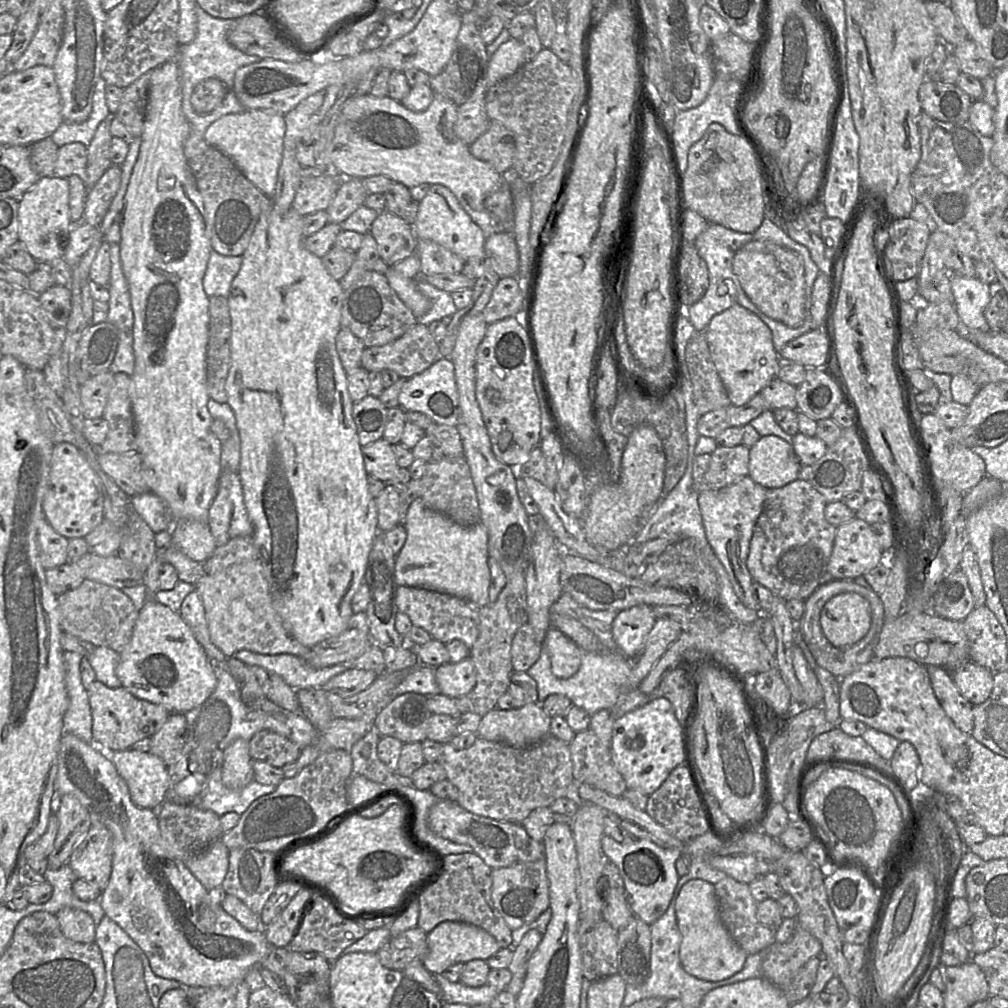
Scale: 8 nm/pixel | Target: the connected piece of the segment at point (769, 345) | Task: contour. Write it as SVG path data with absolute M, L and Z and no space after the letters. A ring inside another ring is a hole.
M733 304L710 320L705 336L712 361L731 405L746 404L776 377L779 355L774 349L771 331L750 310Z

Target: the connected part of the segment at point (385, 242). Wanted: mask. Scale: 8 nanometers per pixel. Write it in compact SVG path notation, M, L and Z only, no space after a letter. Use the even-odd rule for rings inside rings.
M388 211L377 216L370 233L377 243L380 258L388 267L415 253L417 238L412 226Z

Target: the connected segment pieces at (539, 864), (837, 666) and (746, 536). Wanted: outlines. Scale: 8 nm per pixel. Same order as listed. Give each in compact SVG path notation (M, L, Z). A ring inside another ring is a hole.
M545 856L534 862L518 863L509 867L492 869L491 900L511 930L535 921L549 908L549 886Z
M831 580L826 583L822 583L805 601L804 612L802 618L797 624L797 628L800 631L809 651L813 655L816 664L828 671L837 679L842 679L845 676L855 672L860 667L869 663L873 659L874 648L878 642L879 635L882 626L885 622L885 614L882 602L870 587L862 587L856 583L855 580ZM842 593L856 593L863 597L869 604L871 610L871 625L867 634L855 645L838 649L832 646L824 637L820 623L820 613L825 603L832 597Z
M747 475L719 490L700 492L698 497L707 541L723 565L734 593L752 610L758 610L758 605L751 593L754 581L747 569L746 560L753 529L763 510L767 490Z

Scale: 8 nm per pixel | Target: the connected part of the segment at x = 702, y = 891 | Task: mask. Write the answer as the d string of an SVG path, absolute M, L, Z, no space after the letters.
M700 879L687 882L677 896L675 914L682 936L679 958L688 974L700 980L716 982L731 977L743 968L748 954L724 927L713 884Z

